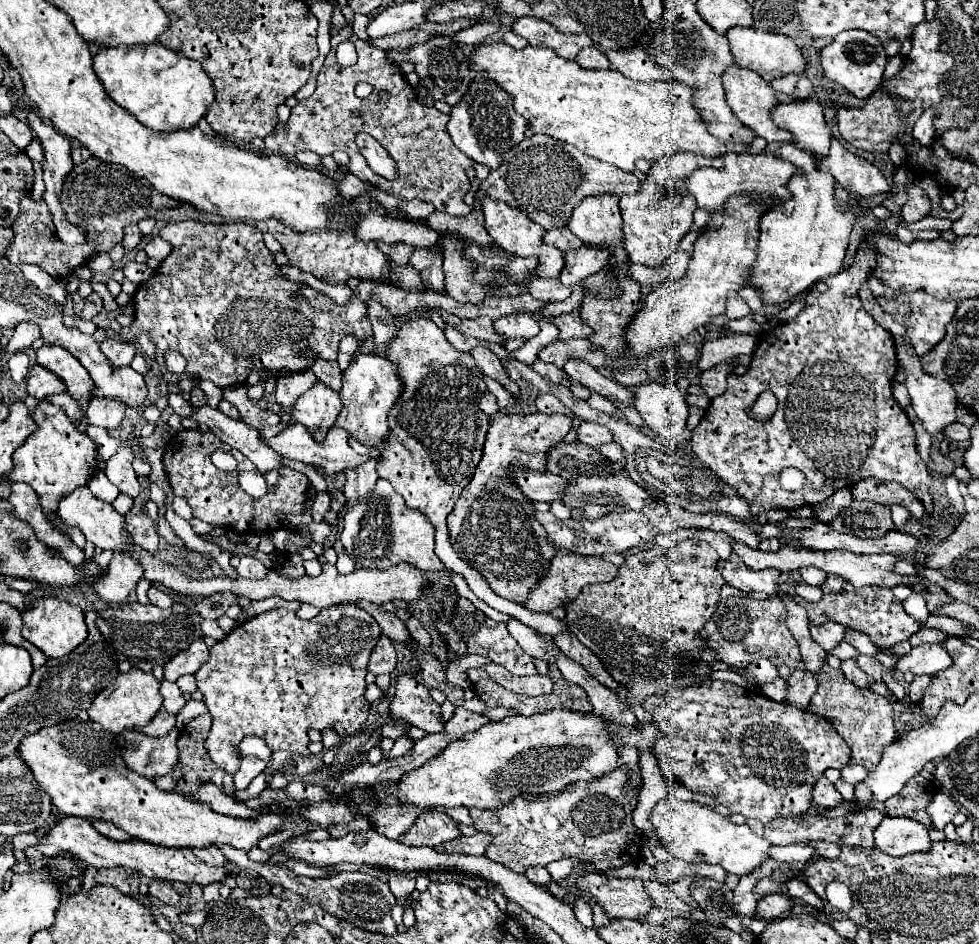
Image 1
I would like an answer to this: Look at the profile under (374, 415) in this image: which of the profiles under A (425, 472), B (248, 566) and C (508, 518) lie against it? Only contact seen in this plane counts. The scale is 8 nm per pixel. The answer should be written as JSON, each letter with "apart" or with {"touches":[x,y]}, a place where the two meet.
{"A":{"touches":[397,400]},"B":"apart","C":"apart"}

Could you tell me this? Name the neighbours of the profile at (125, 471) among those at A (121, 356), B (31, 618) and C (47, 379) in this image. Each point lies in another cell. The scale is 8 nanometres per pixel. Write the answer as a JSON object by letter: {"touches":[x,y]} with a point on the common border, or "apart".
{"A":"apart","B":"apart","C":"apart"}

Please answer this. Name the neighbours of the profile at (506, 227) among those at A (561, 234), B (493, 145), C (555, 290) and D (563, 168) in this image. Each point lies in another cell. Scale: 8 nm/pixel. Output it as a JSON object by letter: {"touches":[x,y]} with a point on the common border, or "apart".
{"A":{"touches":[551,245]},"B":"apart","C":{"touches":[545,278]},"D":{"touches":[518,210]}}

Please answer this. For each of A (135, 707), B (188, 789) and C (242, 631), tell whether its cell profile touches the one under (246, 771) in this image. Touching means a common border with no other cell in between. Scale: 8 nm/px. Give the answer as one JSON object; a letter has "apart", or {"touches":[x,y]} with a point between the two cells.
{"A":"apart","B":{"touches":[233,783]},"C":{"touches":[239,766]}}

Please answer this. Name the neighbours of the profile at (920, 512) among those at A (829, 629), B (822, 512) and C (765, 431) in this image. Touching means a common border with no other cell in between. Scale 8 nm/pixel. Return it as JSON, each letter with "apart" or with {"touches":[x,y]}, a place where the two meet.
{"A":"apart","B":{"touches":[852,492]},"C":{"touches":[883,481]}}

